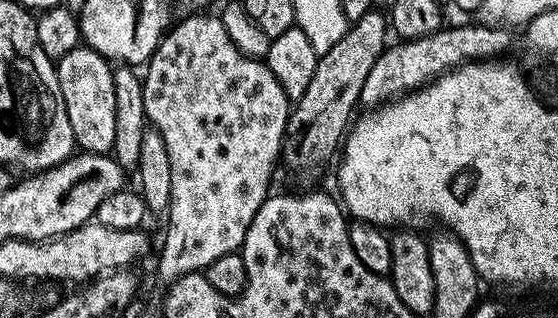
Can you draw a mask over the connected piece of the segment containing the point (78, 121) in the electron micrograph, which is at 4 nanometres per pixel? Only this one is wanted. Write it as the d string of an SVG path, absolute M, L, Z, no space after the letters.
M80 47L69 51L69 55L58 58L57 68L61 95L65 99L65 111L73 127L76 146L85 153L110 154L113 150L115 126L112 66L100 53Z

